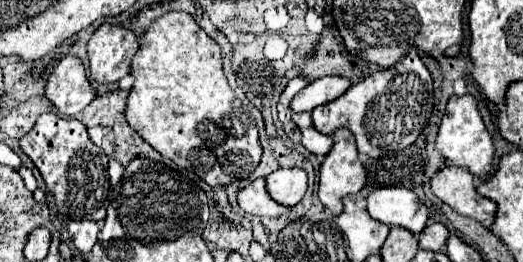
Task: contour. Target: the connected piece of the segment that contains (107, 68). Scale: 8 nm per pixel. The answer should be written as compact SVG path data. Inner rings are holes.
M102 23L88 41L90 79L104 85L122 79L130 71L138 45L140 41L130 29Z

